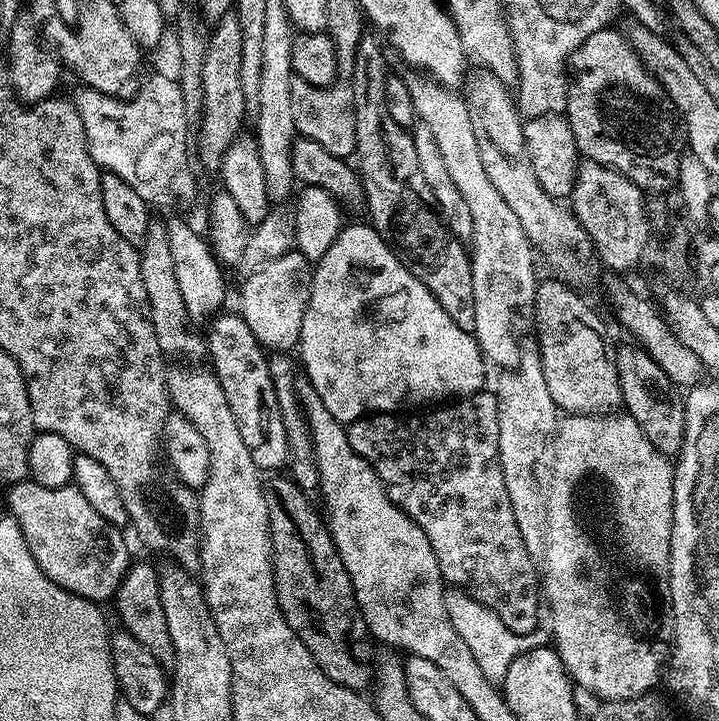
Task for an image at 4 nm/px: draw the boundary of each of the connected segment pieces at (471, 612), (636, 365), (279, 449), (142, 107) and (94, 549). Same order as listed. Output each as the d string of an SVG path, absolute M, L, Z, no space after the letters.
M455 586L445 591L444 601L446 614L450 614L450 622L454 622L454 630L462 634L462 642L470 646L470 654L474 654L474 662L478 662L482 674L491 682L503 682L506 678L506 670L510 670L510 662L514 662L518 654L528 652L532 648L545 647L546 640L543 640L540 634L531 636L514 634L514 630L505 626L502 618L498 618L498 614L494 614L486 606L478 603L473 596Z
M640 346L624 348L620 353L615 353L614 359L618 370L618 382L620 383L620 399L622 408L627 415L638 422L642 434L663 456L669 458L679 457L680 447L686 434L686 414L684 405L679 399L671 400L668 396L659 396L652 389L655 380L663 381L665 375L648 356L648 353Z
M224 315L215 317L208 340L206 336L208 356L212 359L211 371L222 386L222 394L226 394L226 402L230 402L230 414L234 414L234 422L238 422L238 434L242 434L242 442L246 442L246 450L250 450L256 467L283 469L280 467L290 460L290 449L278 398L274 394L274 382L270 378L268 356L254 338L250 326L246 326L243 316Z
M152 76L144 84L144 89L137 94L133 100L124 100L120 96L107 96L105 92L99 92L93 88L86 88L83 86L77 87L76 96L74 95L74 103L78 110L78 118L82 118L82 126L84 127L84 133L86 134L86 142L88 143L88 149L90 150L90 158L94 158L96 167L106 171L118 174L118 178L122 178L128 183L129 186L134 186L134 191L142 197L142 202L146 202L149 209L157 210L161 208L164 212L172 212L168 214L176 214L179 208L188 208L196 200L196 176L192 173L192 164L188 161L188 135L190 135L190 129L186 122L186 110L184 109L184 103L182 102L182 90L179 83L175 79L172 80L168 76Z
M29 478L11 485L7 492L9 492L8 508L13 512L9 513L20 525L23 544L30 550L31 560L40 567L42 574L46 574L46 578L50 578L50 582L54 582L59 588L64 588L76 596L93 602L111 601L116 595L117 588L120 587L124 573L130 567L128 544L124 541L123 534L120 533L123 531L117 525L103 520L98 514L98 510L94 510L94 506L90 506L90 502L86 502L86 498L82 498L82 494L75 486L47 488Z

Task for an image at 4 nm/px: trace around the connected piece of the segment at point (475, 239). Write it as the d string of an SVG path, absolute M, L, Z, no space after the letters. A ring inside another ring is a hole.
M420 74L411 78L409 92L413 96L419 123L425 124L434 134L439 153L473 219L470 241L475 324L473 336L491 365L494 363L503 371L524 372L524 368L532 364L534 354L524 352L521 356L514 334L514 316L517 310L531 311L535 305L538 275L533 270L534 249L522 230L522 222L518 222L510 206L502 202L502 194L498 194L490 178L486 178L486 170L482 170L480 144L476 140L476 131L468 118L468 107L464 105L463 99L457 93L455 96L451 87Z

